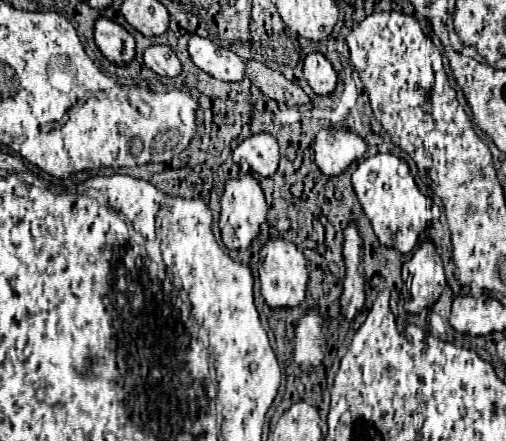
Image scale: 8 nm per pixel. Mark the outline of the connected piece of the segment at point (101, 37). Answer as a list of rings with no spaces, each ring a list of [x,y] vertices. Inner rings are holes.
[[[98,18],[96,30],[94,30],[94,40],[96,40],[98,50],[112,64],[124,66],[134,58],[134,50],[136,50],[134,38],[122,26],[118,26],[116,22],[112,22],[108,18]]]

